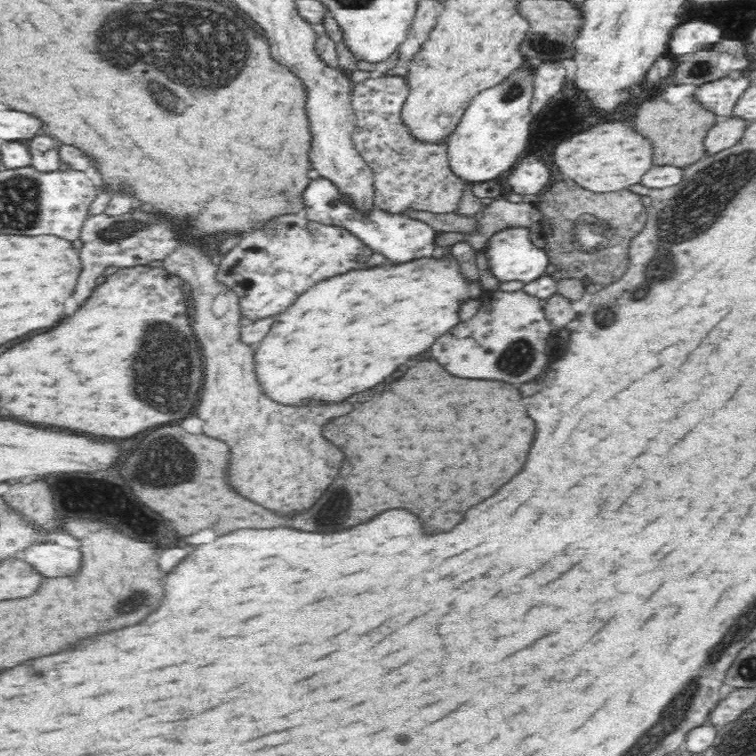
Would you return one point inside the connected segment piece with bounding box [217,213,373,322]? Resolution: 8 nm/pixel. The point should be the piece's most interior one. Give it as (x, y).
(271, 266)

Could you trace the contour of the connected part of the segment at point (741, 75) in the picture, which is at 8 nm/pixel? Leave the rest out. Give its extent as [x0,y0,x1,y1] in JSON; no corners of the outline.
[694,72,751,117]

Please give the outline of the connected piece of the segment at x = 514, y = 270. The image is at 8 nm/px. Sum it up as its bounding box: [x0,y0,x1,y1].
[484,226,549,282]

